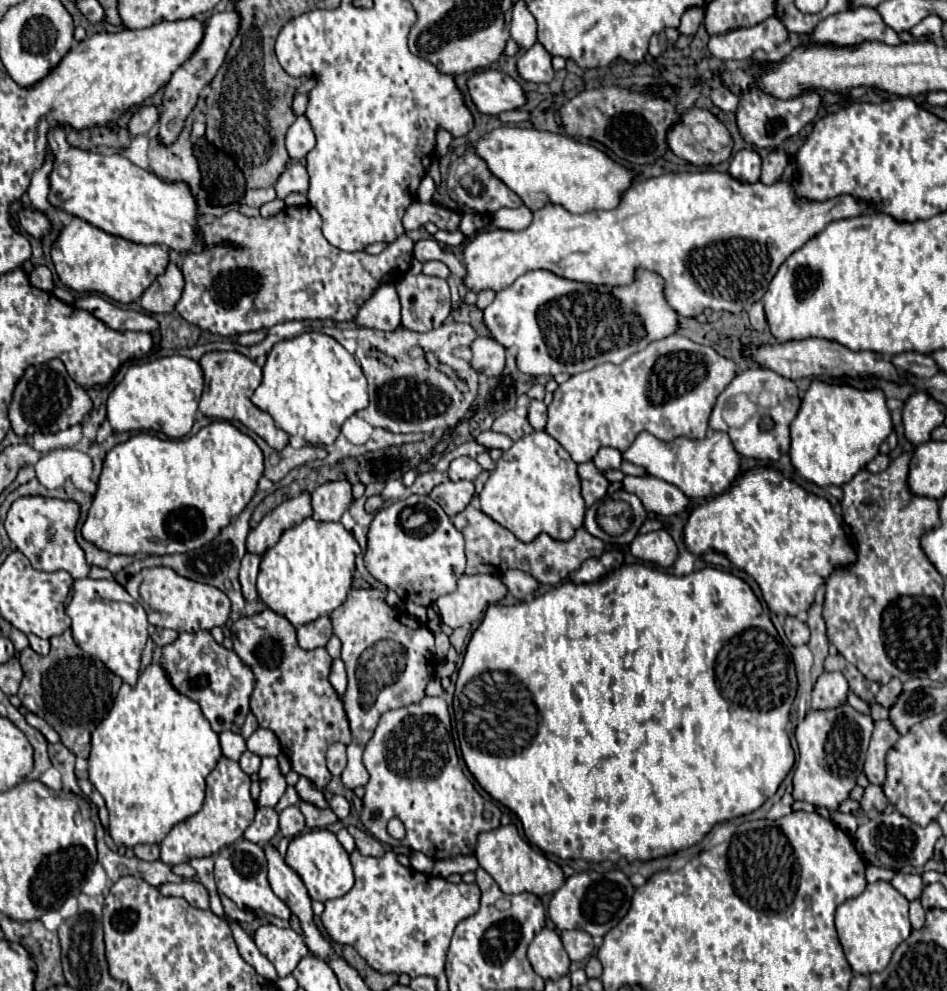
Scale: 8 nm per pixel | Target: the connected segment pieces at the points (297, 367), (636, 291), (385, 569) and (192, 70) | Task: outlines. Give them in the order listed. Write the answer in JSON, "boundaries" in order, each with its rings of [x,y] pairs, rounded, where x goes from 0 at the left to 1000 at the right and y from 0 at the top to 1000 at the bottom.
{"boundaries":[[[[327,334],[287,350],[279,368],[279,382],[266,399],[266,407],[285,417],[304,439],[319,439],[329,449],[348,449],[359,439],[361,427],[389,411],[389,386],[372,356],[355,342]]],[[[672,271],[669,284],[661,290],[619,288],[587,280],[579,273],[558,273],[547,280],[536,292],[524,296],[524,302],[511,312],[511,328],[517,338],[532,350],[545,350],[545,368],[555,378],[585,380],[589,376],[615,376],[636,366],[655,368],[667,356],[680,352],[688,344],[703,342],[718,332],[716,316],[701,300],[701,284],[695,275]]],[[[433,499],[431,504],[416,506],[410,512],[403,512],[397,516],[395,526],[391,528],[391,536],[388,538],[388,554],[384,560],[386,574],[397,582],[401,588],[405,588],[410,594],[418,596],[424,604],[433,604],[441,610],[452,613],[465,598],[477,598],[482,594],[482,586],[490,580],[492,562],[490,562],[490,542],[488,538],[475,528],[469,514],[454,504],[452,499]]],[[[234,11],[234,13],[224,15],[215,25],[215,37],[213,37],[209,49],[203,53],[201,60],[196,60],[184,72],[182,80],[175,84],[173,96],[171,96],[173,112],[169,114],[169,122],[167,122],[167,140],[169,140],[171,146],[182,146],[188,140],[188,136],[192,134],[192,130],[196,126],[196,120],[203,114],[211,94],[218,90],[218,86],[224,84],[230,70],[234,68],[239,51],[241,51],[241,47],[245,43],[245,37],[249,35],[251,21],[253,21],[253,17],[249,17],[249,11]]]]}

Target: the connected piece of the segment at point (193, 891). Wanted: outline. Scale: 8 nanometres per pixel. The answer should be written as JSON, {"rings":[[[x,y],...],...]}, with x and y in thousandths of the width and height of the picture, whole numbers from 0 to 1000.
{"rings":[[[199,887],[199,889],[192,889],[192,891],[173,891],[171,895],[167,895],[167,899],[173,905],[192,905],[203,915],[220,917],[220,899],[213,891],[209,891],[205,887]]]}

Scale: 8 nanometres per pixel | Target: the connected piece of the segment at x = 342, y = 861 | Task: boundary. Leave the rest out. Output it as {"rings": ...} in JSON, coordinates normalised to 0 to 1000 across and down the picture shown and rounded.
{"rings":[[[346,837],[327,839],[327,841],[319,841],[310,845],[302,859],[302,871],[317,883],[317,887],[321,889],[332,909],[344,911],[348,907],[357,907],[374,895],[374,881],[372,881],[370,865],[359,853],[359,849],[355,847],[355,843],[348,841]]]}

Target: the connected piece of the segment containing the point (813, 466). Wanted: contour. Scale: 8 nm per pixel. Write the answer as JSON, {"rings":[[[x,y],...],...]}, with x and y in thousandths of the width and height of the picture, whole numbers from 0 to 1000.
{"rings":[[[860,384],[847,403],[845,417],[834,429],[834,463],[851,485],[866,491],[889,491],[927,459],[929,449],[940,435],[942,423],[929,393],[908,395],[898,388]]]}

